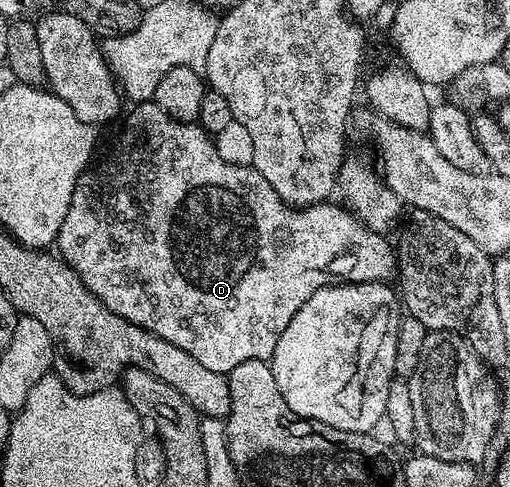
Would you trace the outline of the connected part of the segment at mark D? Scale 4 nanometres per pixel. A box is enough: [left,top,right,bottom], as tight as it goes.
[55,100,397,375]

